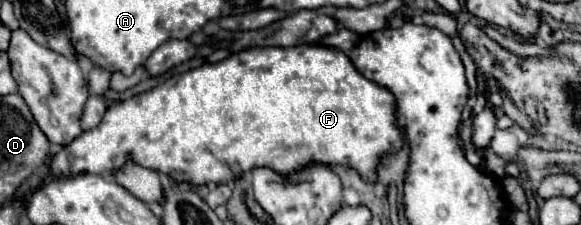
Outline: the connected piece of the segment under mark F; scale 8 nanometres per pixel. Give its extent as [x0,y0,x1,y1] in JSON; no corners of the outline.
[46,45,402,185]

